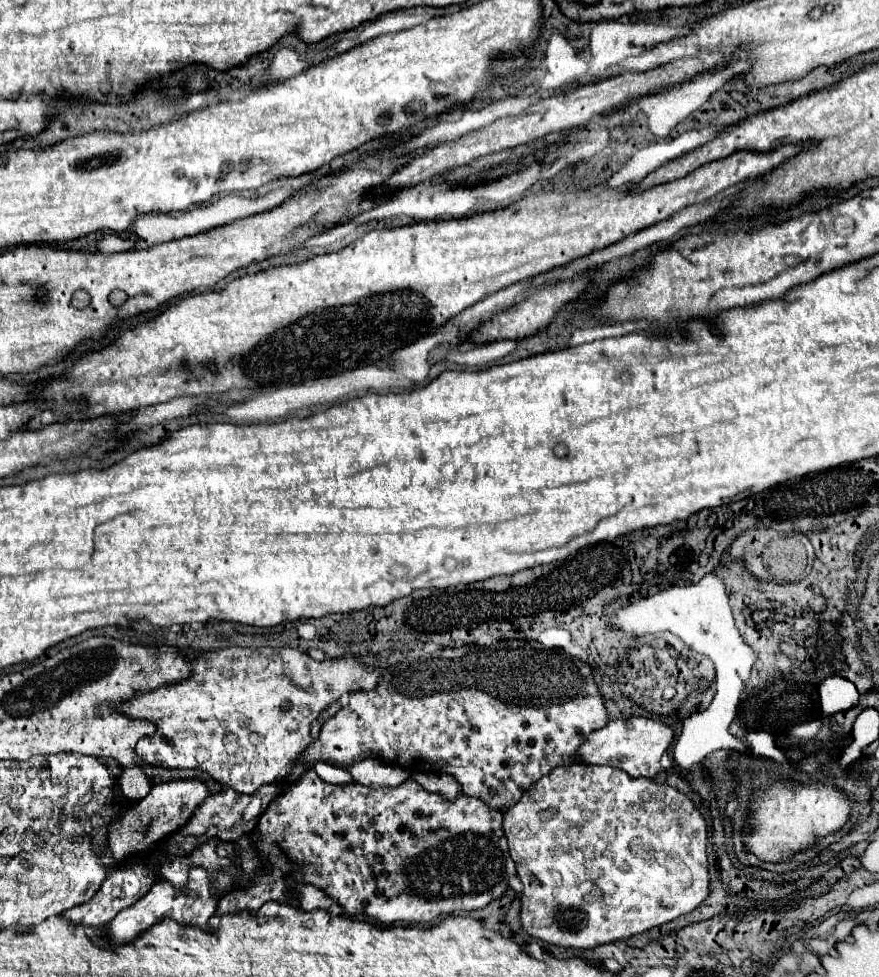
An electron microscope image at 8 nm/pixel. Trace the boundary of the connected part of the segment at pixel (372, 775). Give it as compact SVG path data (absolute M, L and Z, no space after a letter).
M373 758L363 759L359 761L359 765L347 767L345 770L353 775L357 783L373 787L397 787L410 778L410 771Z

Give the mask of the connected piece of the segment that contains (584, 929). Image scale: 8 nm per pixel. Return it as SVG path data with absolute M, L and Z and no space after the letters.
M561 765L553 769L549 775L541 777L527 793L521 797L519 803L509 807L503 815L503 829L505 837L509 841L509 851L513 861L517 863L517 877L523 883L523 893L521 893L521 923L523 929L533 935L543 939L545 943L561 945L561 947L583 947L591 949L597 945L605 943L615 943L619 939L629 939L637 933L643 933L651 927L665 925L681 915L687 915L695 911L711 893L709 885L709 861L707 861L707 821L697 809L697 805L679 789L669 787L669 785L659 785L653 779L645 777L631 777L623 773L621 769L613 769L607 765Z

